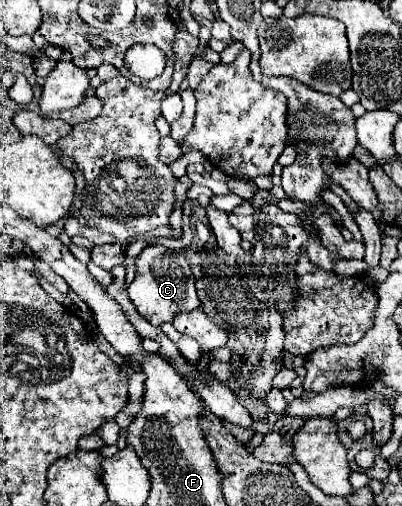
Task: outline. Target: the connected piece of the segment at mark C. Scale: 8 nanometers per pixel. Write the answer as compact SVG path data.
M151 245L141 251L141 255L137 257L137 273L131 285L127 287L127 293L139 315L145 317L153 327L161 327L161 323L167 321L171 323L175 315L193 311L201 305L201 301L197 301L195 277L185 255L171 251L163 245Z

